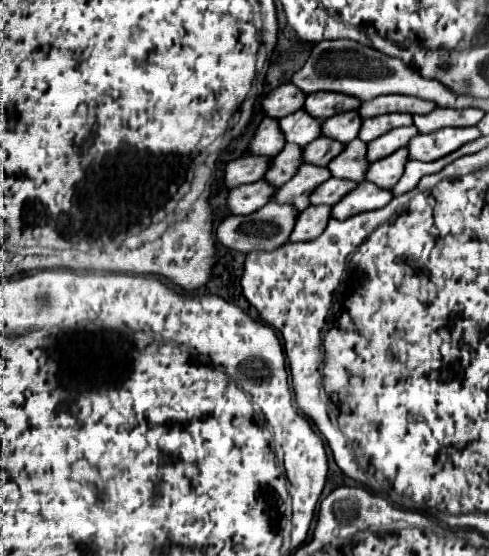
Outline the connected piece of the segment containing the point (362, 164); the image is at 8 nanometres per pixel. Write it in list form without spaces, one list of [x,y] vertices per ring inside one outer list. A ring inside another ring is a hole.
[[[360,138],[346,144],[344,152],[328,164],[332,176],[354,180],[354,182],[364,180],[368,166],[370,166],[370,162],[366,160],[366,142],[362,142]]]

